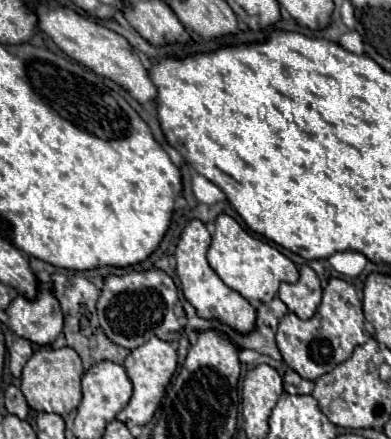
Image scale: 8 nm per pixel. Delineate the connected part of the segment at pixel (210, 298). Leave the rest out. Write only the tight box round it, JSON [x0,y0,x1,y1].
[174,220,256,334]

